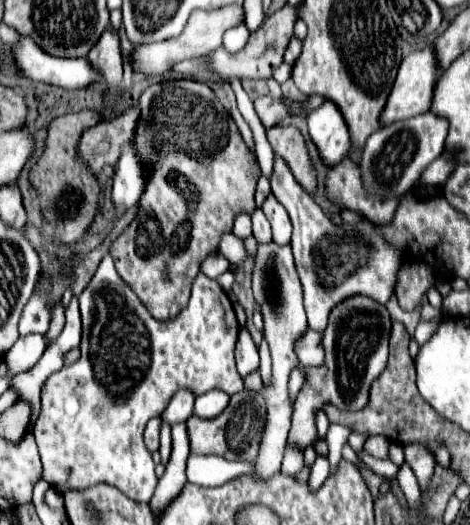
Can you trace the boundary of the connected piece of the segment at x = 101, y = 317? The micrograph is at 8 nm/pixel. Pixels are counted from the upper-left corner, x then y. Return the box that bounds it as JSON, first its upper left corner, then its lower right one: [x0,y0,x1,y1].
[36,256,244,502]

